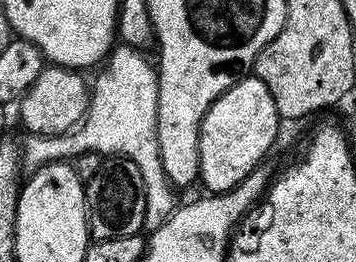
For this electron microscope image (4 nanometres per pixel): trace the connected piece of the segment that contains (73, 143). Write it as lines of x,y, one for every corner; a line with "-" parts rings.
114,46
103,66
96,72
97,84
94,82
91,87
89,112
79,126
67,135
26,134
25,143
23,139
19,147
19,163
26,172
32,173
48,163
72,161
85,151
97,151
102,157
113,156
135,161
135,165
139,165
139,173
143,173
143,185
147,193
144,230
152,233
167,221
174,207
178,206
179,198
159,157
157,71
154,64
148,63
141,55
144,54
136,47

